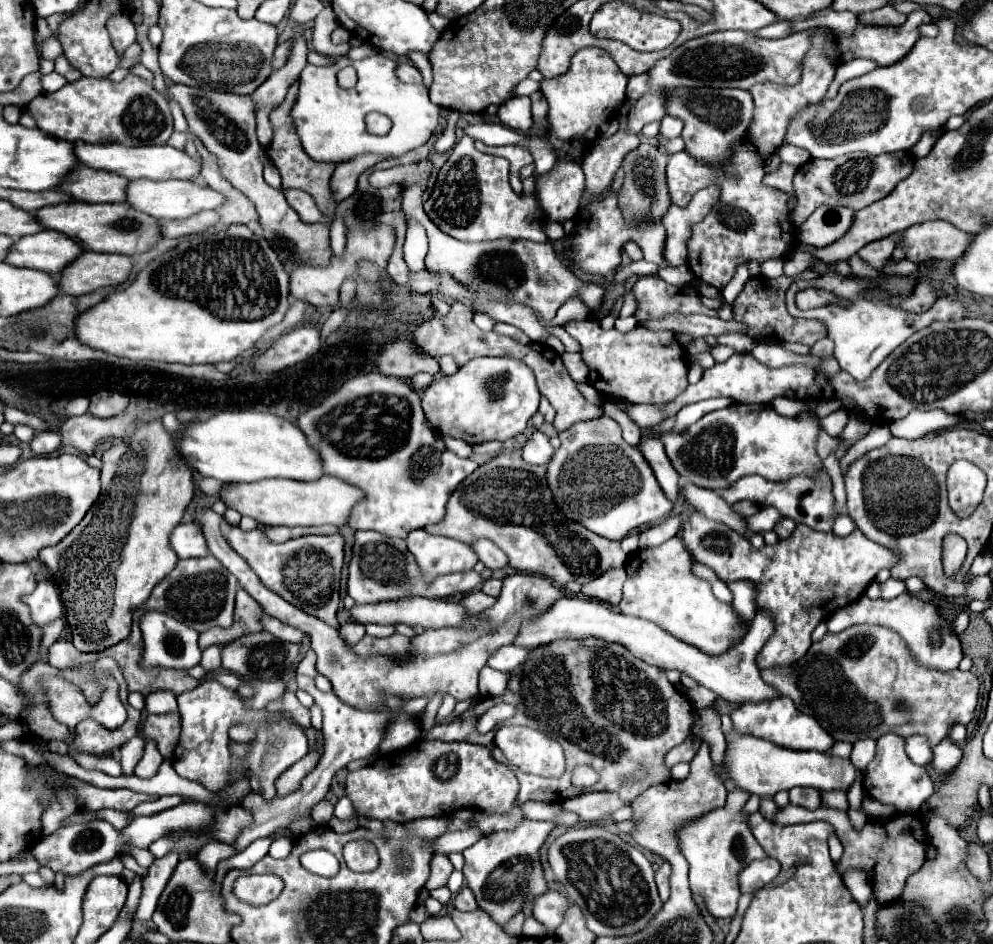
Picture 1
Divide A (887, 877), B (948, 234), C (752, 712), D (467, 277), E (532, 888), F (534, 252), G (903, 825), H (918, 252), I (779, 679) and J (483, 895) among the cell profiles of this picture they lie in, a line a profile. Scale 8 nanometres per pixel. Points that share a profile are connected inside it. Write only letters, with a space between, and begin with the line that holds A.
A G
B H
C
D F
E J
I

